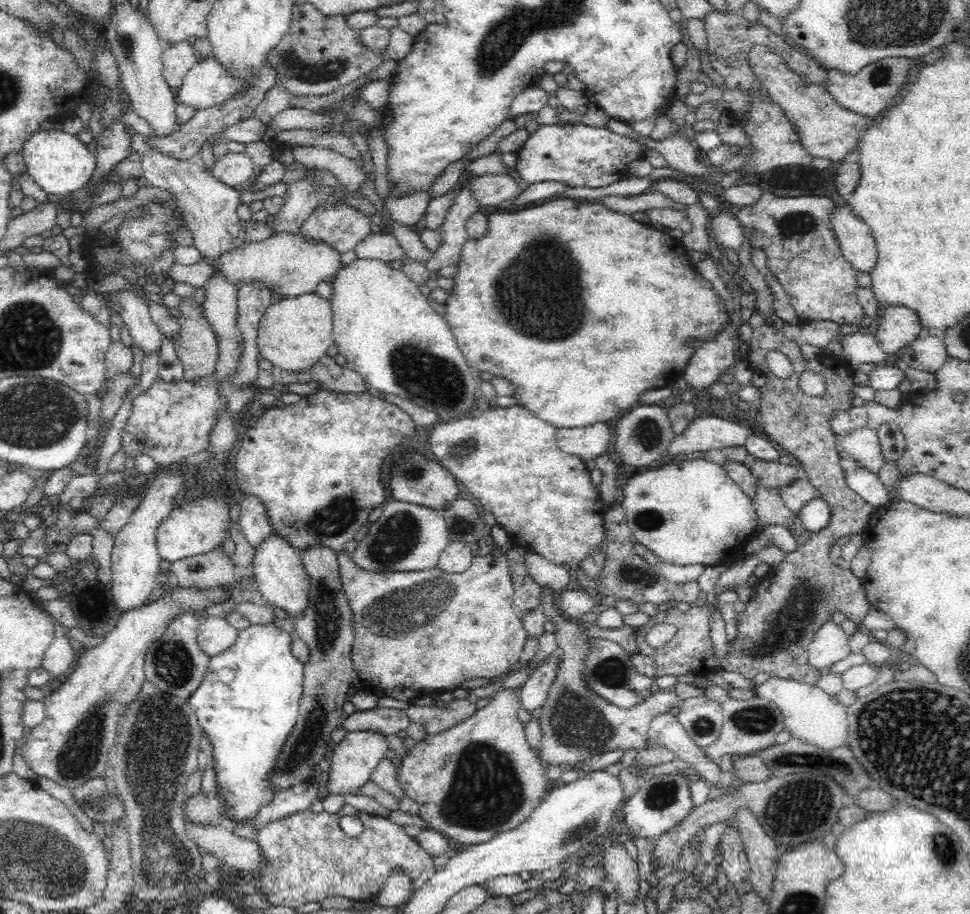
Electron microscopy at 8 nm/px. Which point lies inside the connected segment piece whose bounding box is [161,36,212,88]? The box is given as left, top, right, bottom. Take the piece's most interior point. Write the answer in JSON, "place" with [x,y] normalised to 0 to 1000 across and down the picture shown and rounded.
{"place":[184,63]}

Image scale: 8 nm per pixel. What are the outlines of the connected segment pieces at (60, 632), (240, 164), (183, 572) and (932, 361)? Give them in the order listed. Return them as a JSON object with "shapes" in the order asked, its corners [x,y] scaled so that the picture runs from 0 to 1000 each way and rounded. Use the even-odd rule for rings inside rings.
{"shapes":[[[[51,674],[51,677],[56,682],[57,698],[52,705],[49,711],[45,716],[42,729],[51,735],[52,742],[70,737],[73,734],[75,724],[78,723],[80,714],[73,707],[71,698],[67,696],[67,688],[63,685],[56,675]]],[[[252,167],[238,168],[223,173],[224,176],[218,184],[218,189],[227,199],[233,201],[237,206],[245,206],[251,204],[254,197],[259,198],[262,196],[262,186],[264,181]]],[[[229,598],[214,606],[187,612],[176,617],[176,627],[182,640],[190,642],[220,642],[231,638],[240,638],[243,626],[238,608],[232,606]]],[[[964,367],[946,368],[927,387],[927,393],[942,405],[964,409],[975,396],[976,381]]]]}

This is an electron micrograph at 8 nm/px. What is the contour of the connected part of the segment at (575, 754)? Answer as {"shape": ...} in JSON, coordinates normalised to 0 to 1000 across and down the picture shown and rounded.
{"shape":[[[558,641],[558,658],[556,664],[564,678],[571,683],[573,705],[575,712],[579,713],[578,723],[573,732],[573,742],[565,755],[563,768],[558,772],[555,781],[555,792],[559,800],[558,813],[555,818],[556,827],[562,837],[577,838],[582,841],[596,834],[606,832],[614,825],[629,823],[638,818],[642,823],[647,821],[666,821],[672,814],[668,813],[672,787],[675,783],[690,780],[695,772],[699,772],[701,765],[696,757],[690,755],[673,754],[664,763],[661,770],[643,777],[630,768],[625,767],[621,760],[606,754],[600,733],[602,720],[609,707],[602,688],[602,683],[581,674],[575,666],[571,644]]]}

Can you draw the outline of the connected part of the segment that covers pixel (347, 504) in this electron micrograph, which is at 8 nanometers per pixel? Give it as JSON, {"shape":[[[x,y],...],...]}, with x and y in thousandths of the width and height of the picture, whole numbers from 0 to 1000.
{"shape":[[[328,427],[322,432],[312,433],[310,438],[305,435],[303,441],[300,442],[280,443],[280,446],[274,450],[264,464],[252,475],[243,497],[243,527],[245,527],[245,534],[251,542],[253,539],[262,539],[264,544],[268,545],[272,557],[276,557],[276,566],[279,567],[278,577],[280,577],[285,584],[289,584],[289,588],[300,593],[305,602],[305,607],[309,608],[311,600],[324,595],[342,600],[348,606],[351,603],[354,603],[353,600],[355,600],[358,593],[366,591],[367,584],[379,571],[382,560],[387,556],[396,553],[402,546],[399,543],[396,525],[392,525],[392,503],[397,503],[400,495],[408,491],[409,487],[429,480],[433,469],[418,449],[412,447],[411,444],[404,442],[404,440],[407,439],[401,440],[398,437],[382,433],[378,429],[375,429],[375,431],[359,431]]]}

